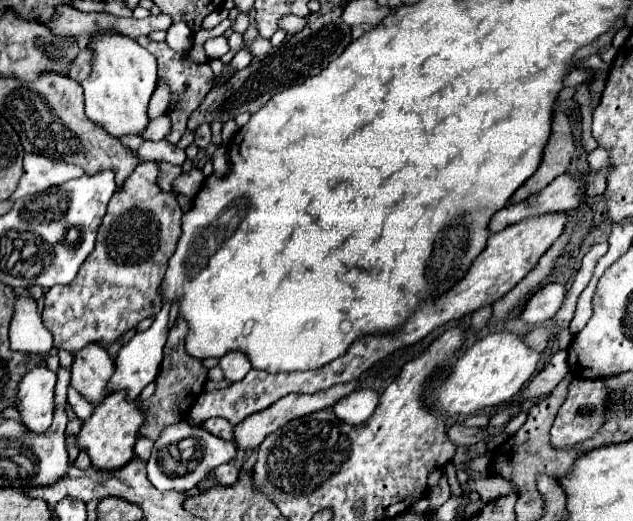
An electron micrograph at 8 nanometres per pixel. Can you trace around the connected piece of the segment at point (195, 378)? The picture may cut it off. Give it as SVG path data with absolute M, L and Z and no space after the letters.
M178 316L174 326L170 328L170 336L164 346L164 360L160 364L160 374L156 378L156 392L144 402L138 400L140 408L146 412L146 422L140 428L140 434L150 440L160 438L164 428L182 422L186 418L186 412L192 408L192 404L198 400L198 396L204 392L204 384L208 380L208 368L202 364L200 358L194 358L186 352L186 348L184 348L186 334L188 334L188 322L184 320L184 316Z

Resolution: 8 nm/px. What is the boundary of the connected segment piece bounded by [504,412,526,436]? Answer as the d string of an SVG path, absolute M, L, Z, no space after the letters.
M520 412L520 414L516 414L516 416L506 424L504 432L506 432L508 436L512 436L512 434L516 434L516 432L522 428L524 422L526 422L526 412Z

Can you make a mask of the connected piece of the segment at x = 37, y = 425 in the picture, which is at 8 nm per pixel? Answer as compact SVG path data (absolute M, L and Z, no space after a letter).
M36 368L20 382L16 408L24 418L24 426L32 432L46 432L52 424L56 374L48 368Z

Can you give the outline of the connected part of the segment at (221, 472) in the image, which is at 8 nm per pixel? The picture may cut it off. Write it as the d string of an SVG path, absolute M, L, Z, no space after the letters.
M224 464L224 466L220 466L220 468L214 470L214 478L216 478L220 484L230 486L230 484L234 484L236 478L238 478L238 468L236 468L234 464Z

